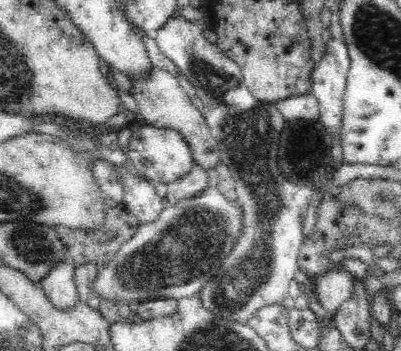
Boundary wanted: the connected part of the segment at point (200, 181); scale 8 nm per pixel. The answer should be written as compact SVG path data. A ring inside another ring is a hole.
M195 165L185 178L167 184L167 201L172 206L188 201L202 194L206 187L208 187L207 170L201 165Z

